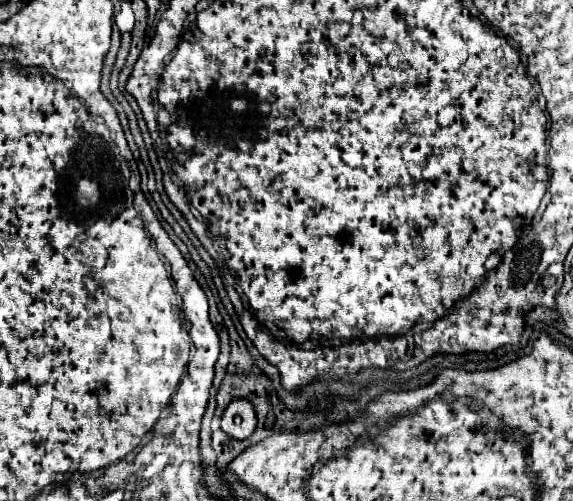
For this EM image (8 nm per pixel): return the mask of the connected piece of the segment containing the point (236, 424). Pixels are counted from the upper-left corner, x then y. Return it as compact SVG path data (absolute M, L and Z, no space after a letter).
M234 400L222 414L222 430L234 440L248 440L256 430L256 414L248 400Z

